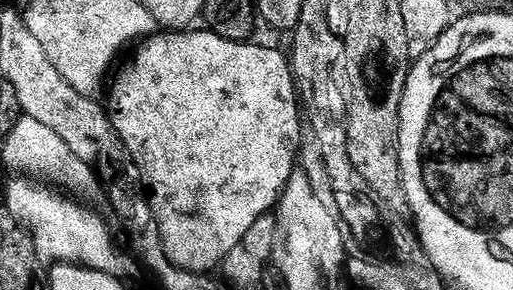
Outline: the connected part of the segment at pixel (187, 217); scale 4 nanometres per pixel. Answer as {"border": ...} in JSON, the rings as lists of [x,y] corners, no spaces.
{"border":[[[171,30],[167,36],[152,34],[142,41],[135,52],[135,57],[124,66],[111,88],[111,97],[105,100],[107,115],[112,121],[127,120],[127,132],[135,143],[139,175],[146,182],[146,191],[151,201],[151,213],[155,215],[155,224],[159,227],[159,239],[163,241],[163,253],[175,267],[185,272],[211,274],[222,265],[223,259],[245,238],[245,233],[257,218],[268,215],[279,202],[283,187],[289,182],[292,172],[297,168],[297,157],[301,147],[301,100],[297,95],[297,81],[286,55],[282,56],[275,48],[262,48],[256,42],[233,42],[221,38],[213,31]]]}

